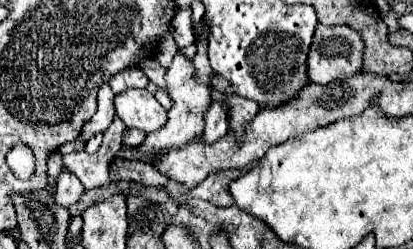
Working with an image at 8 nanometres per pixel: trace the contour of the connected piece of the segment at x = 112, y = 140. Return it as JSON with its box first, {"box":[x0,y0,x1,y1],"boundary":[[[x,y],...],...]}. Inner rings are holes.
{"box":[63,115,125,189],"boundary":[[[115,115],[109,129],[103,133],[103,143],[97,153],[69,153],[63,155],[65,167],[83,183],[85,189],[95,189],[111,183],[109,171],[111,163],[117,159],[121,149],[121,137],[125,131],[125,123]]]}

